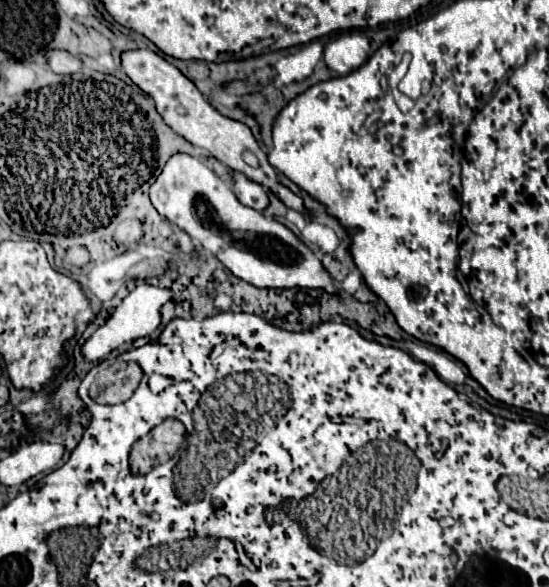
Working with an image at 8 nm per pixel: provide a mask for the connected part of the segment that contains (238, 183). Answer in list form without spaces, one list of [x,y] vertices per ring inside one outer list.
[[[234,171],[232,173],[232,187],[234,187],[236,199],[242,205],[252,207],[256,211],[264,211],[268,207],[268,195],[266,195],[264,187],[254,183],[254,181],[250,181],[246,175]]]

